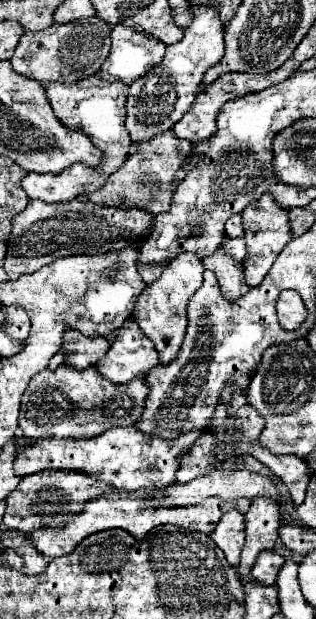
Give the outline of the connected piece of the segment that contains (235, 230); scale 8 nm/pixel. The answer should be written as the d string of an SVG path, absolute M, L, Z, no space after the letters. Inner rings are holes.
M235 214L227 220L225 224L225 230L227 230L227 236L229 238L243 238L243 228L241 228L241 214Z

